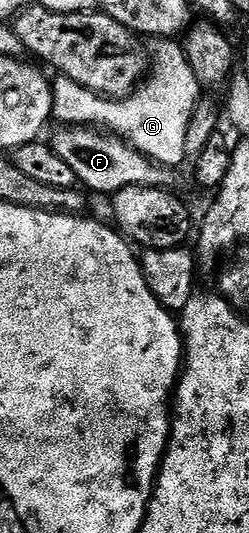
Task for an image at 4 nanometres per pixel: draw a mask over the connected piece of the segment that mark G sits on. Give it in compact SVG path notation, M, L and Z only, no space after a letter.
M172 39L161 40L157 44L160 46L156 49L152 82L145 89L137 88L119 99L109 99L66 76L57 76L52 87L53 118L66 125L103 127L123 137L133 149L145 153L159 165L180 167L185 164L186 127L190 127L190 119L202 100L202 86L191 70L185 50L176 44Z

